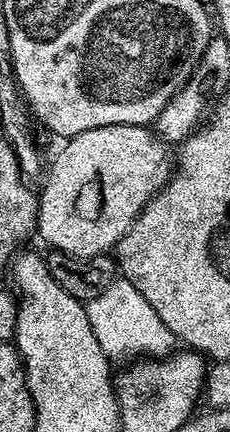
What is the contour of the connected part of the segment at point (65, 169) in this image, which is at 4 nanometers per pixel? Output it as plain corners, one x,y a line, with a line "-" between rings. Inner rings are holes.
123,125
100,126
98,129
85,130
81,134
70,136
64,143
65,147
58,153
50,169
48,166
45,178
45,185
40,188
37,206
37,235
45,241
46,248
54,251
61,251
73,260
83,260
95,258
97,255
103,255
112,252
116,248
117,242
126,234
131,224
137,219
137,215
142,211
146,204
161,191
169,181
169,176
173,172
173,155
168,144
150,128
146,126

